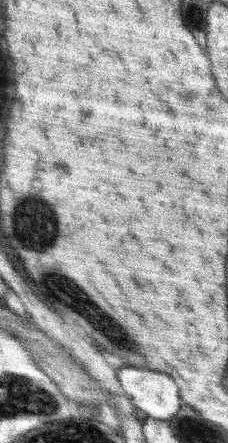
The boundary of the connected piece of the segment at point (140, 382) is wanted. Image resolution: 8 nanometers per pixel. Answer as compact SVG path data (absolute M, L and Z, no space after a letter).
M127 366L116 369L118 382L130 404L156 420L174 418L183 402L180 389L170 375L145 368Z

